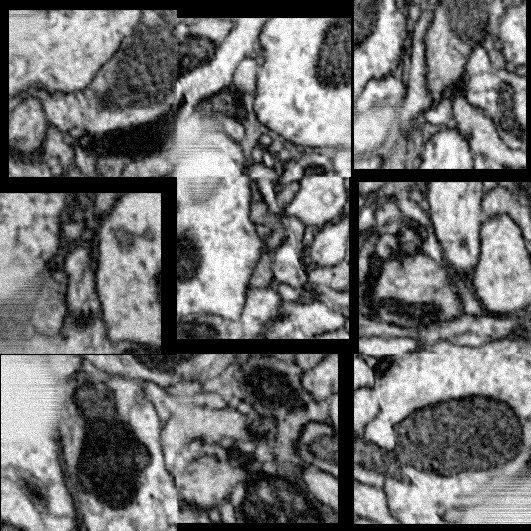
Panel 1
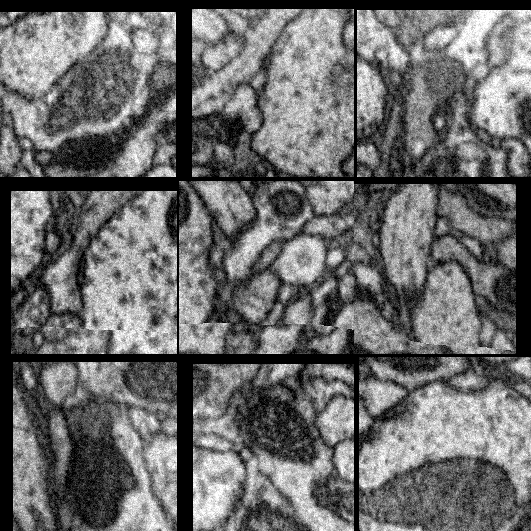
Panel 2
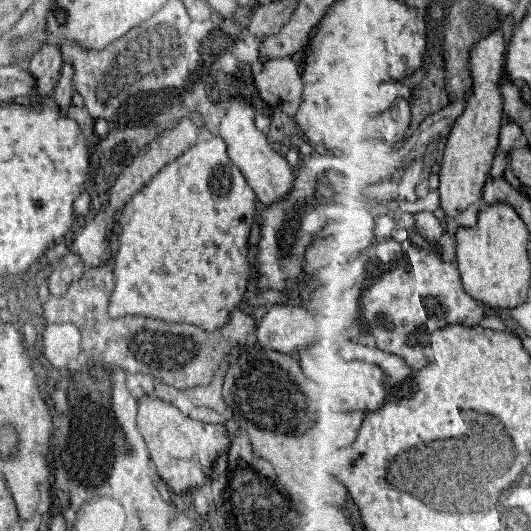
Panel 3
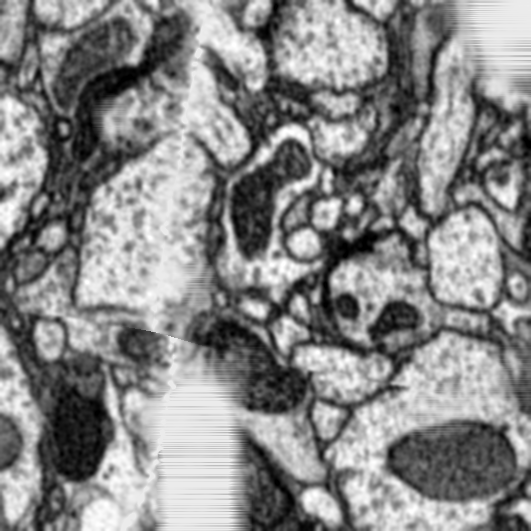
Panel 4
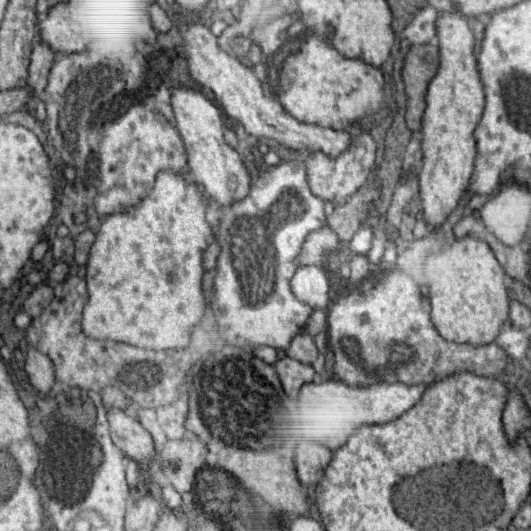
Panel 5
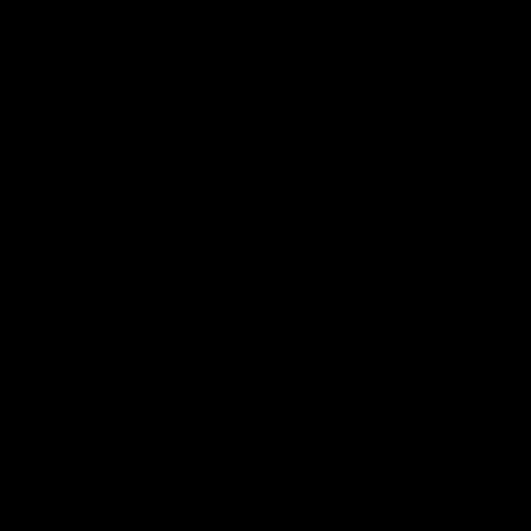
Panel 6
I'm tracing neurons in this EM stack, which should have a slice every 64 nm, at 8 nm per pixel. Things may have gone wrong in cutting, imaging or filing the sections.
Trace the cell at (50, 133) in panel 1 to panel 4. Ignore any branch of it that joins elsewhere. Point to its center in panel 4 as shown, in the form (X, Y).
(28, 70)

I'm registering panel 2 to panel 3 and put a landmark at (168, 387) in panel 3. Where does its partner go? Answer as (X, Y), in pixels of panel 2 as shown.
(171, 419)

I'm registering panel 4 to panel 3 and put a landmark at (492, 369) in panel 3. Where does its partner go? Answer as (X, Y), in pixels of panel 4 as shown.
(468, 377)

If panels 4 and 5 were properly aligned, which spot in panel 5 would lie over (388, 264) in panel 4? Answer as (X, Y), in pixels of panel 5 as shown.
(392, 304)

